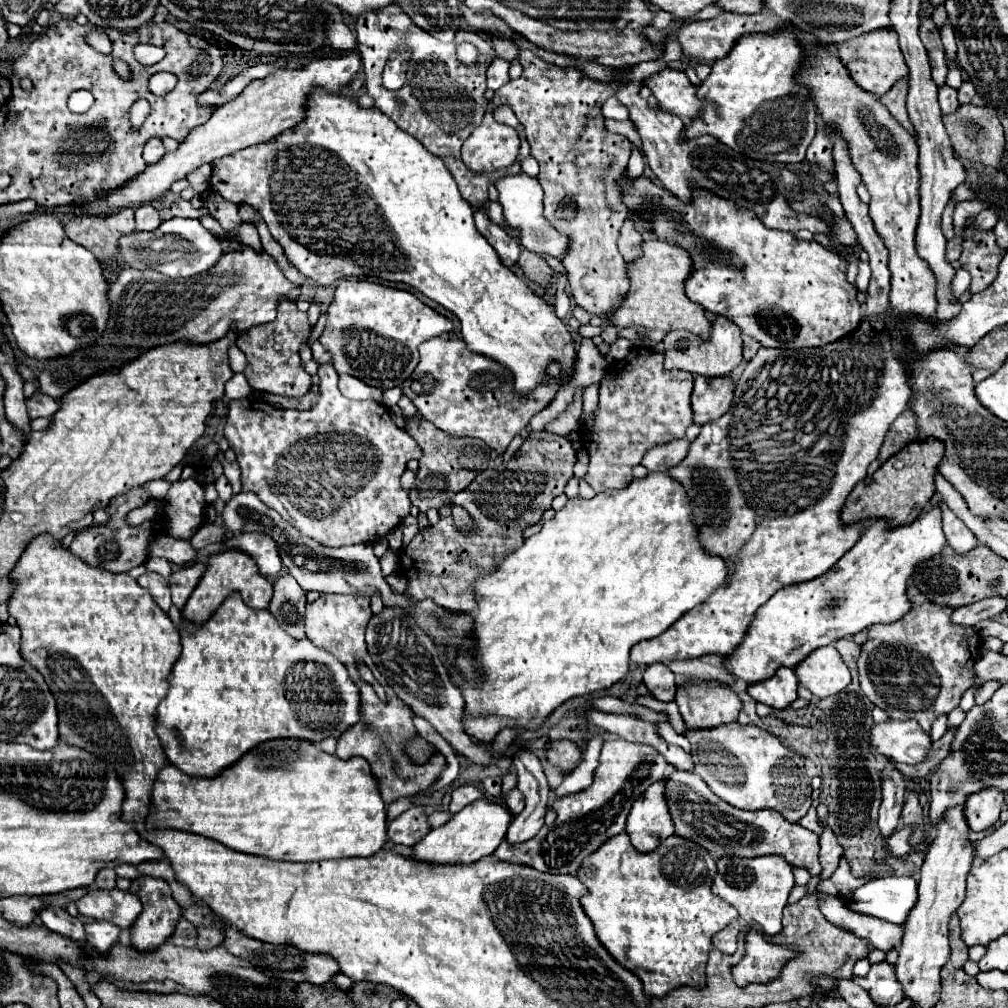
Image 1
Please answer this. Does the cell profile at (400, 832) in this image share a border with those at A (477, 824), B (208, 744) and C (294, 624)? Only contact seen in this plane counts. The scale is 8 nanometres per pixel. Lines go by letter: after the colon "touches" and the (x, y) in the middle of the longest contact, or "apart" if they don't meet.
A: touches (422, 837)
B: apart
C: apart

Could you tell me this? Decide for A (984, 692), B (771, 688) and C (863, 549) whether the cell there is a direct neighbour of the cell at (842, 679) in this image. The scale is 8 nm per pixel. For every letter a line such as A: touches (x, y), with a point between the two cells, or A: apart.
A: apart
B: touches (796, 676)
C: touches (811, 652)

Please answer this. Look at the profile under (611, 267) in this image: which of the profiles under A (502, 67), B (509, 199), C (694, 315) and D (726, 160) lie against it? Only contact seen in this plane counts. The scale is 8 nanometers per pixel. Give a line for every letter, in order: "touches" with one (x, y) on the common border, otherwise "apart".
A: touches (502, 86)
B: touches (550, 221)
C: touches (624, 297)
D: touches (614, 88)

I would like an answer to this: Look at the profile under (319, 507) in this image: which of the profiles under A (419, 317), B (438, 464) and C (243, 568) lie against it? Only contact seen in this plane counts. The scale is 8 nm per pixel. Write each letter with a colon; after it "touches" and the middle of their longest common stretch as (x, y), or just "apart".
A: touches (334, 369)
B: touches (415, 443)
C: apart

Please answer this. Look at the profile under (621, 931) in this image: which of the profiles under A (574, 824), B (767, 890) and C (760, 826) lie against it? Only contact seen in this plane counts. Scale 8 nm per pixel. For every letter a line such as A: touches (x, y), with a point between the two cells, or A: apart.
A: touches (597, 848)
B: touches (722, 900)
C: touches (697, 843)

